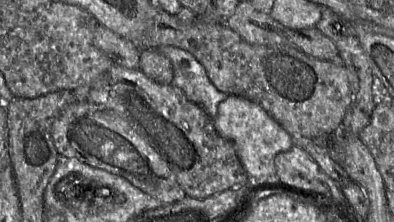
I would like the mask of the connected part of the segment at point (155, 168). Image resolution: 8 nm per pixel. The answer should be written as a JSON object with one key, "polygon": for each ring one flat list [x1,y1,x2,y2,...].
{"polygon":[[73,102,54,118,50,135,60,156,76,158,124,177,162,205,181,201,187,196,168,164,127,121,113,111,89,102]]}

